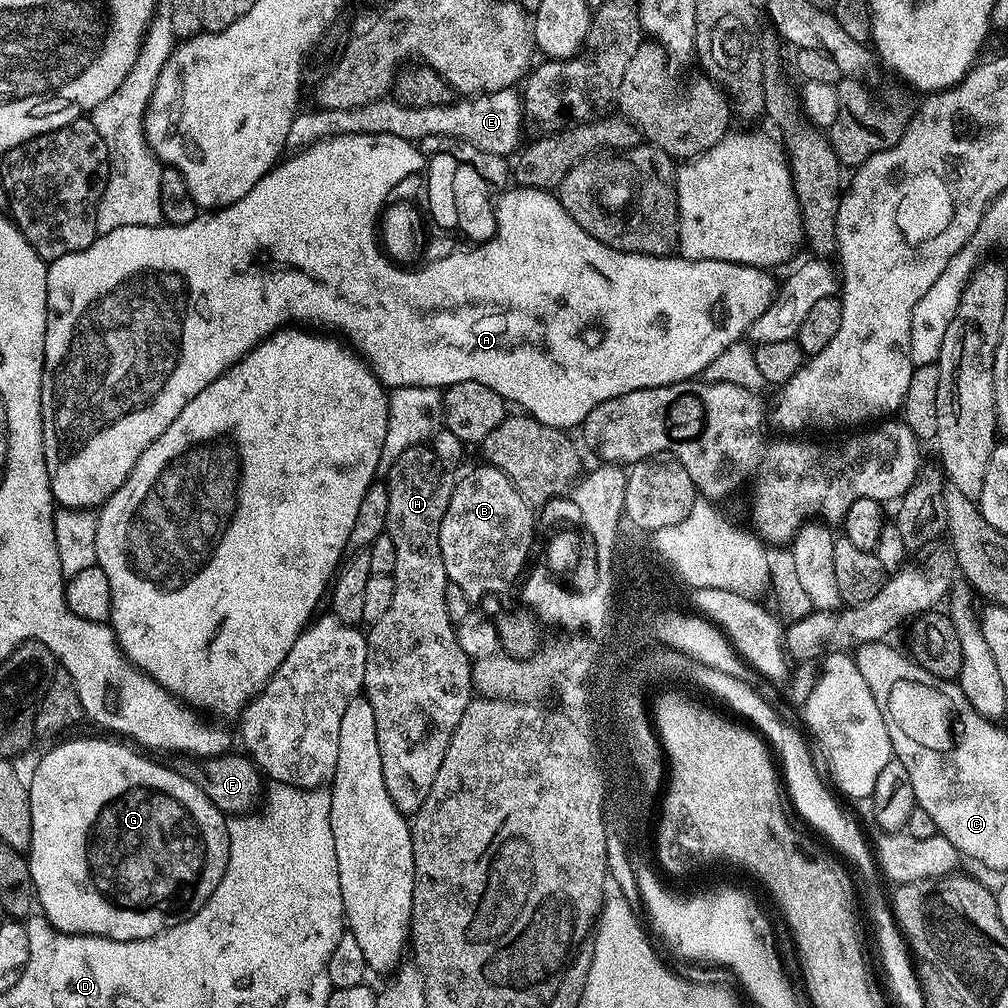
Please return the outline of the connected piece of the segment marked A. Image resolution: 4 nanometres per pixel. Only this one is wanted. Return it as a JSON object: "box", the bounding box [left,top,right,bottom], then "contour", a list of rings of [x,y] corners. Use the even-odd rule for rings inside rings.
{"box":[40,134,774,509],"contour":[[[344,134],[342,136],[332,137],[328,140],[320,140],[318,143],[312,145],[306,150],[299,151],[297,154],[291,155],[289,158],[291,159],[286,164],[284,164],[285,162],[282,162],[275,168],[270,169],[268,173],[252,187],[250,194],[246,194],[246,198],[238,198],[238,202],[234,202],[228,208],[212,210],[207,214],[197,215],[194,222],[186,222],[185,224],[170,224],[164,222],[155,228],[151,228],[150,226],[122,226],[118,230],[110,230],[109,232],[97,235],[95,239],[91,241],[88,249],[84,249],[78,253],[66,254],[65,257],[58,258],[48,264],[48,277],[46,278],[48,321],[46,322],[44,373],[42,374],[42,398],[40,399],[42,402],[42,446],[44,447],[46,470],[48,471],[48,485],[52,491],[52,499],[61,509],[99,509],[100,505],[108,501],[108,499],[115,494],[118,488],[126,482],[126,478],[134,470],[138,458],[142,458],[146,446],[150,446],[150,442],[157,440],[157,438],[166,430],[166,426],[170,426],[170,422],[174,422],[174,418],[178,418],[178,414],[182,414],[182,406],[186,406],[186,402],[190,402],[190,398],[194,398],[199,392],[206,390],[206,386],[210,386],[210,382],[217,380],[225,370],[238,363],[238,361],[241,360],[241,358],[244,357],[251,348],[259,346],[267,336],[272,335],[273,332],[280,331],[281,328],[291,325],[293,322],[304,322],[300,320],[314,320],[318,324],[329,324],[330,327],[337,328],[337,330],[332,329],[337,333],[345,332],[345,334],[340,334],[343,334],[353,345],[355,345],[360,354],[368,360],[372,370],[375,372],[376,376],[379,377],[381,384],[389,390],[393,388],[401,388],[402,386],[418,386],[419,388],[422,386],[430,386],[431,388],[439,388],[443,390],[452,384],[457,384],[458,382],[482,382],[482,386],[490,386],[490,390],[494,390],[494,394],[498,394],[505,402],[512,403],[513,400],[513,402],[518,406],[516,408],[519,409],[521,413],[527,413],[538,422],[544,423],[546,427],[573,430],[572,428],[579,429],[581,425],[583,425],[585,418],[590,414],[590,410],[602,406],[602,402],[606,402],[610,398],[618,398],[622,394],[630,394],[634,390],[642,390],[643,388],[670,386],[671,384],[677,384],[683,380],[697,379],[697,377],[706,370],[706,366],[710,366],[710,362],[714,362],[714,358],[718,358],[718,354],[725,352],[731,344],[737,343],[737,341],[747,333],[748,327],[755,322],[758,318],[758,314],[762,314],[762,310],[770,304],[774,295],[774,283],[772,284],[772,276],[768,273],[771,271],[765,270],[763,267],[754,264],[735,264],[734,262],[726,262],[725,260],[686,260],[679,254],[673,256],[643,256],[637,252],[619,252],[618,250],[614,250],[610,246],[598,242],[598,238],[586,234],[586,230],[582,230],[582,226],[578,226],[578,222],[574,222],[574,218],[570,218],[570,214],[560,205],[559,199],[557,199],[551,191],[536,188],[522,188],[519,186],[509,187],[507,190],[499,193],[498,199],[495,201],[497,222],[496,236],[493,237],[492,240],[488,240],[484,243],[477,243],[475,246],[469,247],[469,252],[455,252],[455,250],[449,251],[448,257],[444,260],[444,264],[436,264],[436,268],[428,268],[430,273],[420,272],[420,276],[400,276],[399,274],[394,274],[392,268],[388,268],[388,265],[384,264],[384,260],[380,260],[376,257],[376,248],[370,242],[370,214],[376,212],[376,204],[378,203],[379,196],[384,196],[385,190],[387,188],[392,188],[393,182],[406,178],[407,176],[415,176],[425,171],[425,157],[419,154],[414,154],[413,141],[407,140],[406,138],[394,137],[390,134]]]}

